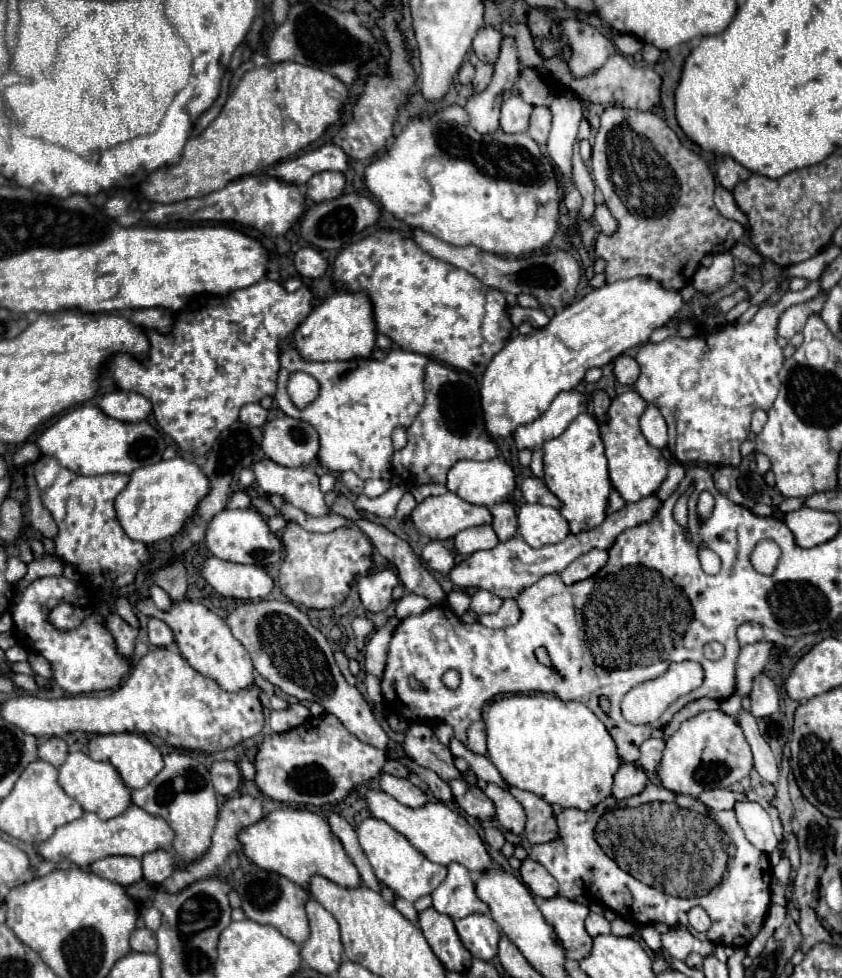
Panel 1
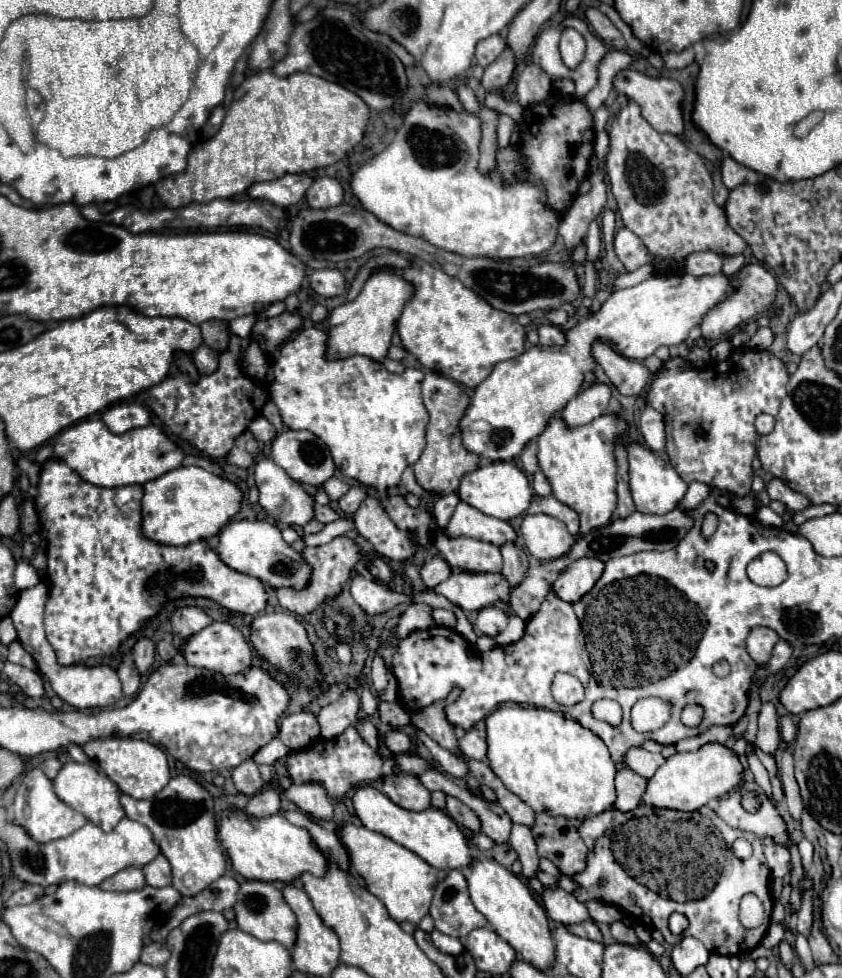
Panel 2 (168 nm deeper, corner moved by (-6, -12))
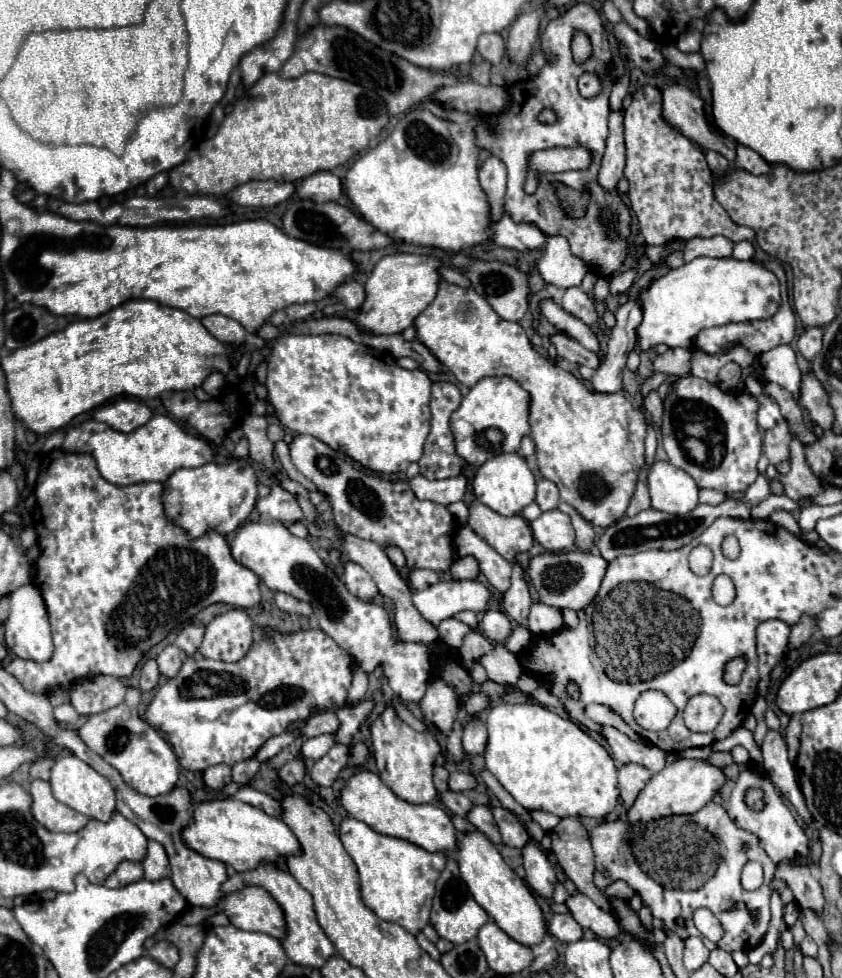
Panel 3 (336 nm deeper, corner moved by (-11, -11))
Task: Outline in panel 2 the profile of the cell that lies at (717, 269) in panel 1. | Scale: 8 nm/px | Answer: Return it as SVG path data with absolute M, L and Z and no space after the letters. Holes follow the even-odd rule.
M731 255L731 257L723 259L723 275L725 277L737 275L741 267L743 267L743 255Z

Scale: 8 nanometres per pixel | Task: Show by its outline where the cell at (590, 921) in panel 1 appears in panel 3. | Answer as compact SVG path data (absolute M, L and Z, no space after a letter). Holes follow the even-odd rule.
M552 914L546 922L546 930L560 942L576 942L582 938L582 928L570 914Z

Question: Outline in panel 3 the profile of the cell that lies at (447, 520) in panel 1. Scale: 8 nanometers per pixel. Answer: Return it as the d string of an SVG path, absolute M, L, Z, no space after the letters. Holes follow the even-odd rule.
M478 500L470 504L468 526L508 562L514 562L518 552L528 552L534 544L530 524L520 514L502 516Z

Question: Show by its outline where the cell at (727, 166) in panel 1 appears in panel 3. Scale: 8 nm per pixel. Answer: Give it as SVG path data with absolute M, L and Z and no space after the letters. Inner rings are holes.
M738 144L736 152L738 152L738 156L736 156L736 162L734 162L734 164L736 164L738 168L744 168L744 170L756 174L756 176L758 176L758 174L766 174L766 172L770 170L770 164L768 164L758 152L754 152L752 148Z

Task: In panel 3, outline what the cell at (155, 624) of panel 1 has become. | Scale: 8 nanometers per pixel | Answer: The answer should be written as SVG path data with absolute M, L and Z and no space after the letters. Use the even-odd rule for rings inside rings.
M166 646L158 656L156 656L156 664L160 670L160 676L164 678L176 678L178 670L182 666L182 656L180 650L176 646Z

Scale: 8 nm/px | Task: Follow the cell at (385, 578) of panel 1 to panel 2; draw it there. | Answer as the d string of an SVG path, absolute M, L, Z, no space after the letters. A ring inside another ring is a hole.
M355 575L351 579L349 587L351 587L351 597L357 601L357 605L367 615L379 615L379 613L385 613L385 611L401 605L401 603L411 603L409 595L393 591L387 585L369 581L361 575Z

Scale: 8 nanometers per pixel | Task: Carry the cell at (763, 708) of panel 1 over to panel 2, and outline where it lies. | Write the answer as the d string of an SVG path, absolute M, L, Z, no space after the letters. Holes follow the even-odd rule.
M771 701L763 703L761 713L759 713L759 731L757 731L757 747L765 753L775 753L777 745L781 741L779 735L779 717L775 711L775 705Z

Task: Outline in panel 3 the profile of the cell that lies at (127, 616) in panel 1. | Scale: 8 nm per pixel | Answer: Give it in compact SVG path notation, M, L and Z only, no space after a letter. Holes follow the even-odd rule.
M148 660L140 670L140 690L150 692L150 690L154 690L158 686L158 682L160 682L160 674L158 674L156 662Z

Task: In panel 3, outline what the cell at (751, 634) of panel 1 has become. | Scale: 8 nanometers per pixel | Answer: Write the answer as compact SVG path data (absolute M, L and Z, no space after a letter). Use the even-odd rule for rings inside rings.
M766 620L756 628L756 638L758 638L758 656L760 656L760 684L758 684L758 694L764 696L768 682L770 682L770 670L772 666L784 656L786 646L788 646L788 636L790 636L790 626L782 620Z

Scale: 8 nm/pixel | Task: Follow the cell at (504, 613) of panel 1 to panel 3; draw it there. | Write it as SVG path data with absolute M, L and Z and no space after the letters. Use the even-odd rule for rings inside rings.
M516 626L516 628L514 628L514 632L512 632L512 636L506 640L506 648L508 648L510 652L518 654L522 648L526 648L526 646L528 646L528 640L530 640L530 632L528 632L526 628Z

